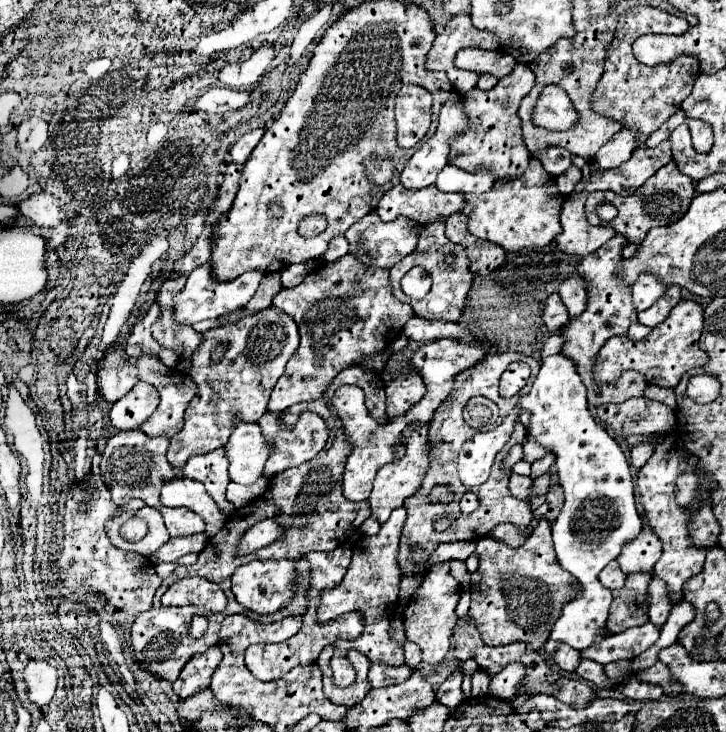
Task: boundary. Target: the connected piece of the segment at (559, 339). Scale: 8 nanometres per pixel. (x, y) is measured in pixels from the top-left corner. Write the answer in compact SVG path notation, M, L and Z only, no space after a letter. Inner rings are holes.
M551 334L549 340L545 342L545 348L541 350L543 356L551 356L551 354L559 354L561 348L565 344L565 336L563 334Z

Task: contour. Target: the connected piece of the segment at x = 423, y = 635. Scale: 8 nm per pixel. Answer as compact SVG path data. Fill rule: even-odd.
M437 562L433 564L427 574L425 580L421 584L421 588L417 590L417 594L409 600L407 610L403 614L403 622L405 622L405 632L407 632L407 640L417 644L421 648L421 658L433 666L441 664L445 654L449 652L451 646L451 634L453 634L453 626L457 622L457 614L455 614L455 606L459 602L461 596L461 588L459 582L451 576L449 572L449 564L447 562Z

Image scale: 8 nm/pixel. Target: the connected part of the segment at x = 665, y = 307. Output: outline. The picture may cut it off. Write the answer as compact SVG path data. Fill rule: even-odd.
M669 286L667 292L647 310L639 312L639 322L649 326L649 328L655 328L657 324L661 324L667 314L671 312L671 308L681 300L681 288L679 286Z

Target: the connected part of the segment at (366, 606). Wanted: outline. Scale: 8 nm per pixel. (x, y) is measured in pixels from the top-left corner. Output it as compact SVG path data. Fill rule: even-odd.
M397 508L391 512L389 520L381 526L379 534L363 536L359 540L361 542L361 558L351 560L347 574L337 588L325 590L321 594L319 608L317 608L317 618L321 622L329 622L331 618L335 618L339 614L347 614L347 612L361 612L365 616L365 636L351 640L351 642L337 640L333 646L339 654L347 654L351 648L355 648L361 654L365 654L371 662L385 662L387 666L405 664L403 648L397 646L389 638L389 632L387 632L391 614L397 604L397 594L399 594L401 572L399 572L399 564L397 564L397 550L399 550L399 538L401 538L405 518L407 518L405 508Z

